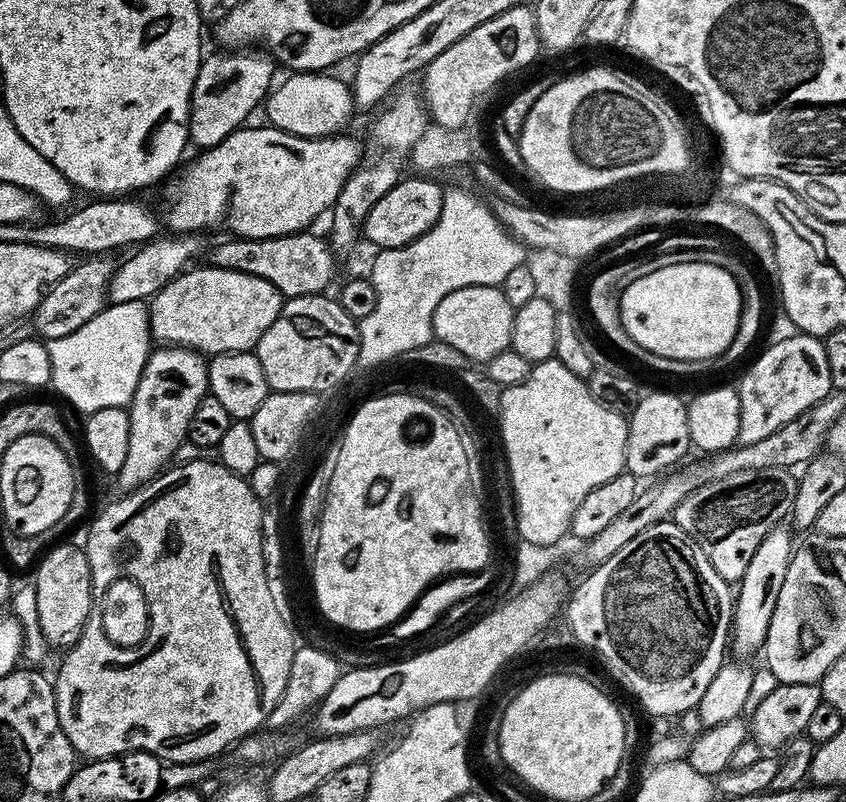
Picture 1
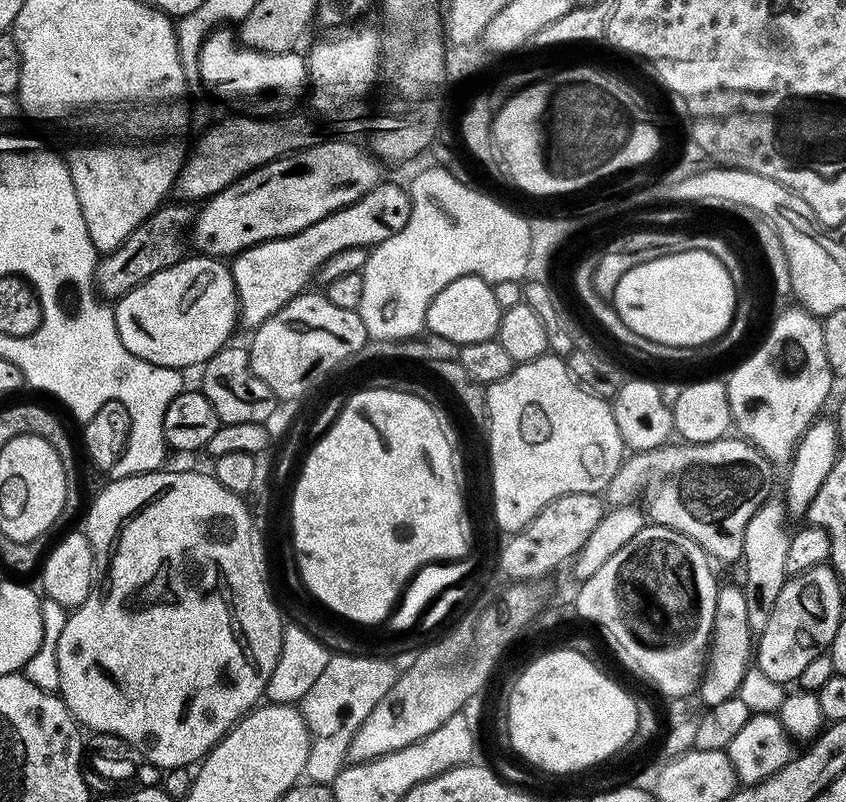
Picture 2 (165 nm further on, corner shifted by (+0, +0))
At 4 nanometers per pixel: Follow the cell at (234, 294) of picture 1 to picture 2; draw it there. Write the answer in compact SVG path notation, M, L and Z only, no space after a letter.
M188 254L174 266L158 270L146 278L134 290L119 297L114 304L114 315L122 346L138 358L154 366L166 366L189 370L202 366L210 357L229 343L232 331L238 328L240 318L240 300L236 297L236 287L232 269L223 259L203 254Z

